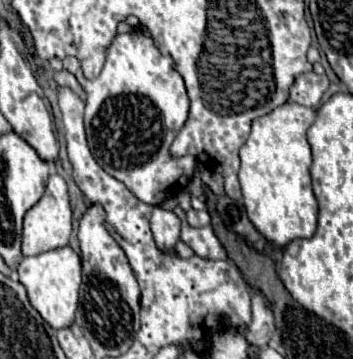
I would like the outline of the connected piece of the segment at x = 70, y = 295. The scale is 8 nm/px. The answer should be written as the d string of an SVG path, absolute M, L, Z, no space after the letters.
M67 246L55 252L43 252L39 256L23 258L17 272L19 272L19 282L27 288L31 306L41 314L41 318L55 330L71 328L75 322L77 306L79 306L81 258Z

